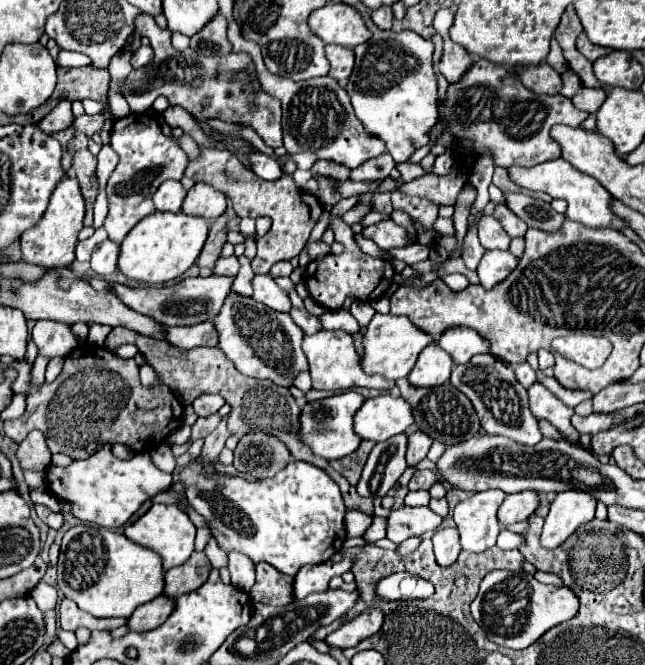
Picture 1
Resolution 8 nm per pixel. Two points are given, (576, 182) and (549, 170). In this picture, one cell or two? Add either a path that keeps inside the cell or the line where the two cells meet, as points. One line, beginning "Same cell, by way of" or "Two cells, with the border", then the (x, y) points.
Same cell, by way of (563, 175)

